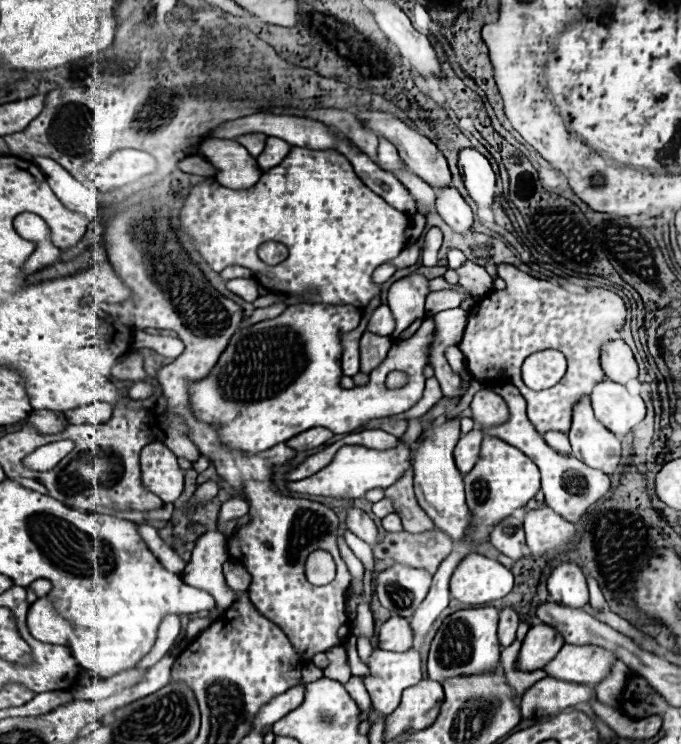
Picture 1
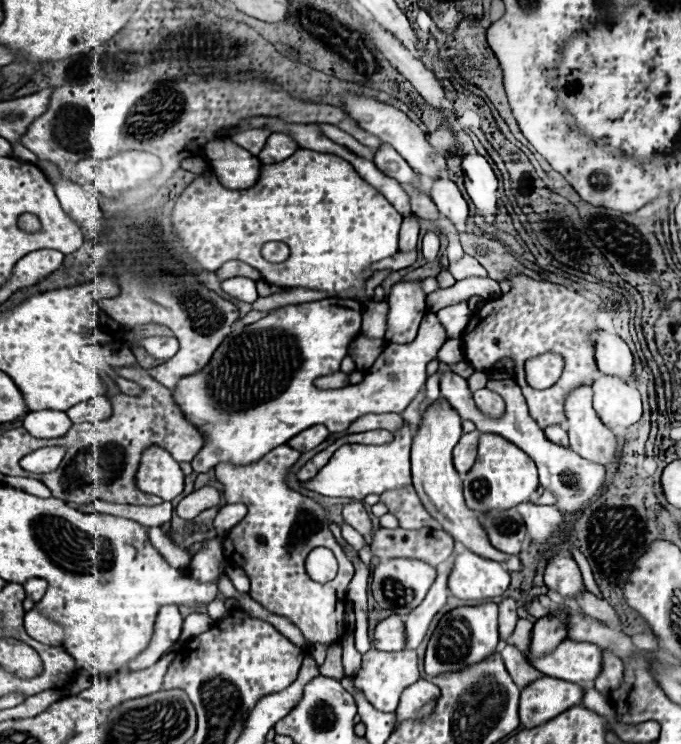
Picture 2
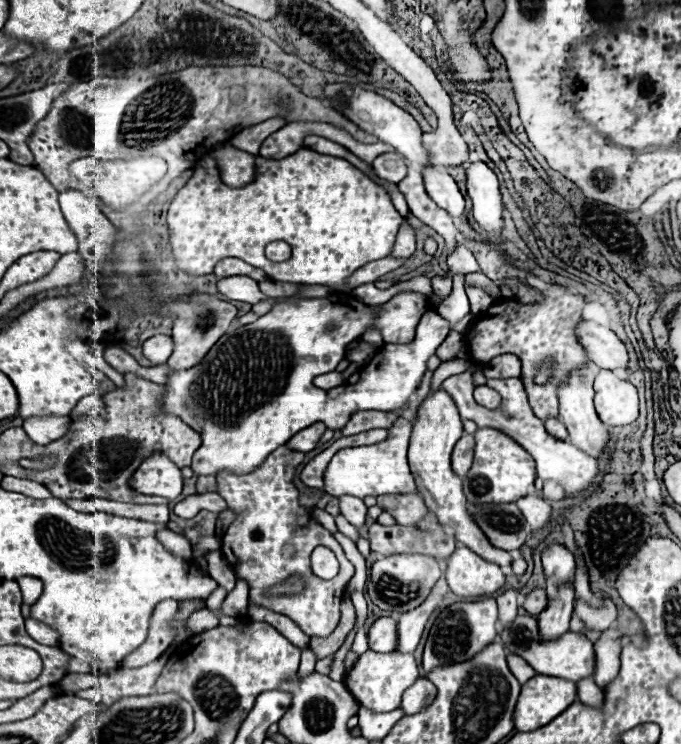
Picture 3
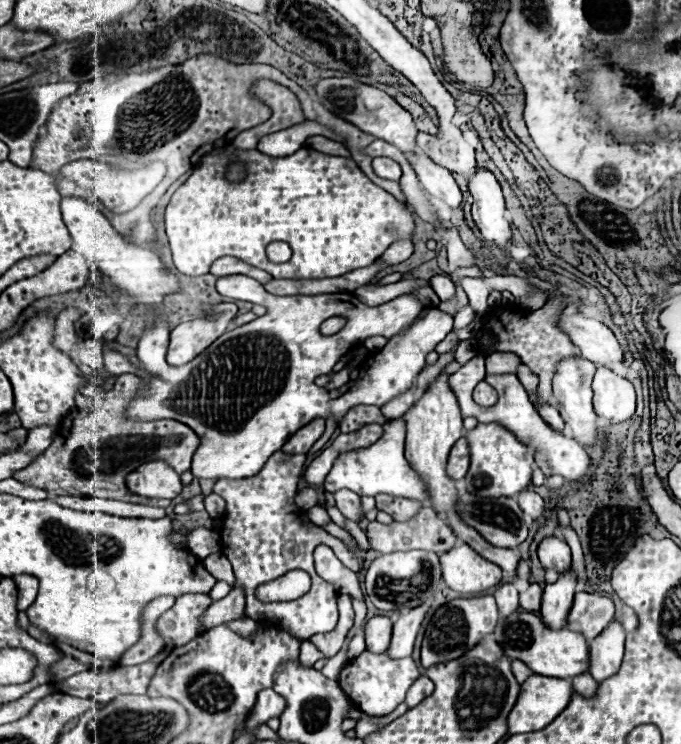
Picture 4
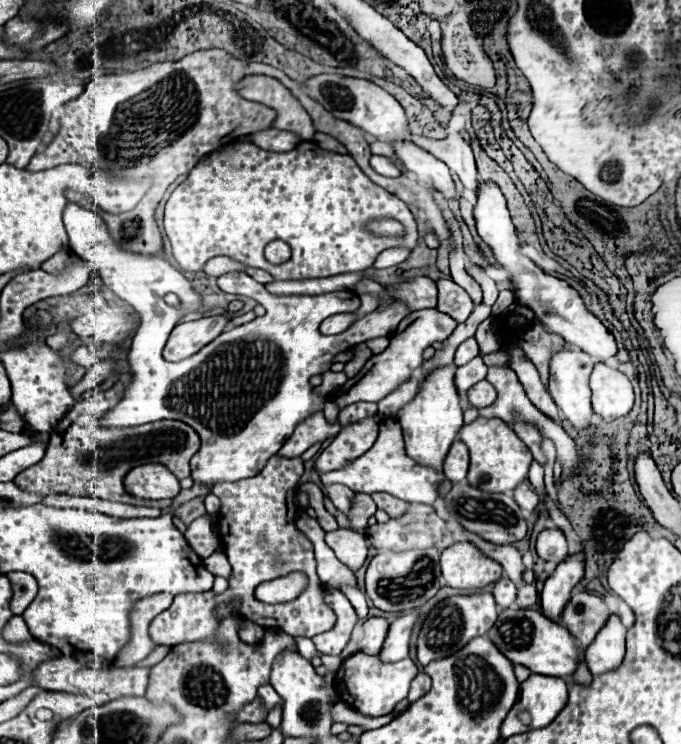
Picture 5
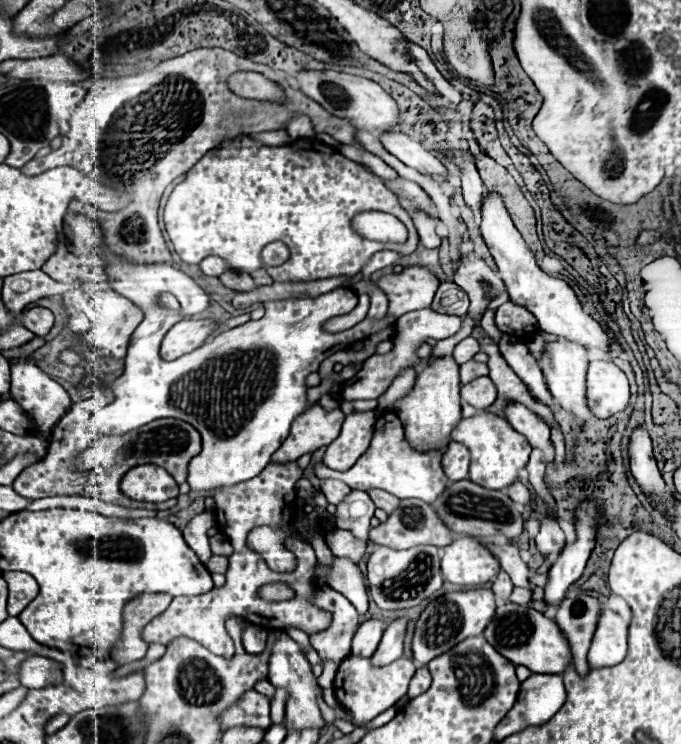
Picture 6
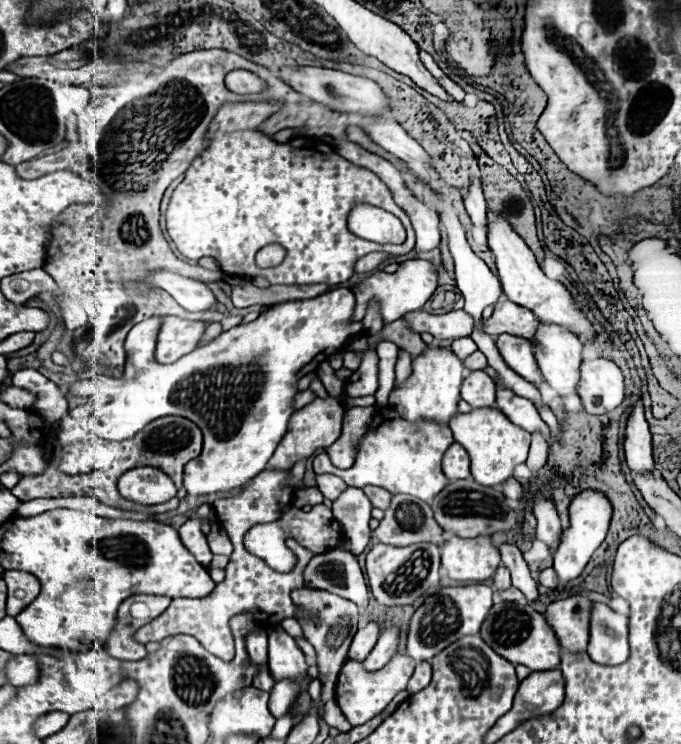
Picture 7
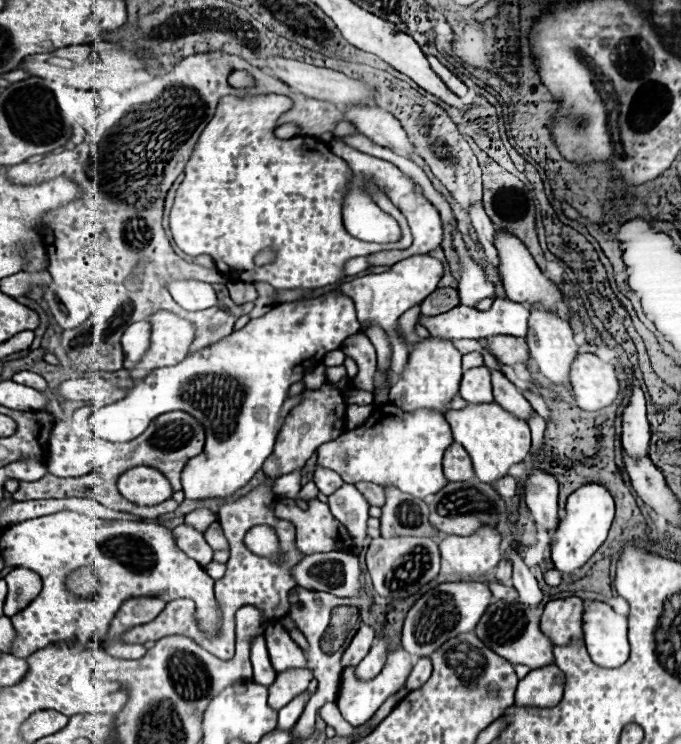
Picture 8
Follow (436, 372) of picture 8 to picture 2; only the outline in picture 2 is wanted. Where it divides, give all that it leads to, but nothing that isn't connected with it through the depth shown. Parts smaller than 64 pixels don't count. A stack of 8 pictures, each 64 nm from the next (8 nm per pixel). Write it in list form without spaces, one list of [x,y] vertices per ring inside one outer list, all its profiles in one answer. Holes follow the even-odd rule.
[[[444,398],[430,404],[422,412],[422,424],[412,442],[412,484],[418,492],[418,496],[422,498],[422,504],[428,510],[428,514],[454,540],[462,542],[468,550],[472,550],[484,558],[504,564],[508,554],[500,554],[500,550],[496,550],[488,542],[488,534],[482,530],[476,512],[468,510],[464,504],[462,480],[452,464],[452,448],[458,444],[460,436],[462,436],[462,424],[460,424],[460,416],[456,414],[456,410],[452,410],[452,406]]]

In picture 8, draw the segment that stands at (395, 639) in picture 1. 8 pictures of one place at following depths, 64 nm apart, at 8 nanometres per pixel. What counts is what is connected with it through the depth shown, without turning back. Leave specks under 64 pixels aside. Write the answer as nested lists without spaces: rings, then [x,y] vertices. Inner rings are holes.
[[[360,626],[360,630],[352,638],[348,650],[344,652],[342,666],[344,668],[346,666],[356,666],[360,660],[364,660],[364,654],[368,654],[368,650],[372,648],[374,638],[376,638],[376,634],[374,634],[374,628],[372,626]]]

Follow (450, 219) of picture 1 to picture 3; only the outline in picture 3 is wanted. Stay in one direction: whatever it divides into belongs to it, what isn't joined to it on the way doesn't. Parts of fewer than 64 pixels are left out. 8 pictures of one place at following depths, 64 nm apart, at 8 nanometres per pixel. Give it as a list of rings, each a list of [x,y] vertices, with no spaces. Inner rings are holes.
[[[428,168],[424,186],[428,196],[450,216],[460,218],[464,214],[464,196],[460,194],[454,178],[448,176],[444,170]]]

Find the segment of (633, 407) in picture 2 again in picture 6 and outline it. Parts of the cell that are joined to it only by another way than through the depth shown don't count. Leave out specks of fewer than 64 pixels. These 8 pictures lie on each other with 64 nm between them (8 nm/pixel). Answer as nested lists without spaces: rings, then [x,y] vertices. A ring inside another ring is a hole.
[[[590,362],[586,376],[586,398],[592,414],[604,420],[626,410],[630,402],[630,384],[626,374],[610,362]]]

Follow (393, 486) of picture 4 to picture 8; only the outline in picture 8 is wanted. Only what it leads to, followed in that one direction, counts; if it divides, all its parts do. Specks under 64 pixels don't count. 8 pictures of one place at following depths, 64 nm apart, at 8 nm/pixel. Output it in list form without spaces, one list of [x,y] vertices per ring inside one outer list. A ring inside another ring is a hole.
[[[380,404],[360,430],[346,432],[336,442],[320,446],[316,450],[316,466],[338,472],[346,484],[374,482],[378,486],[396,486],[416,498],[426,498],[448,484],[442,474],[442,456],[450,444],[452,430],[442,414],[432,414],[432,410],[404,414],[398,406]]]

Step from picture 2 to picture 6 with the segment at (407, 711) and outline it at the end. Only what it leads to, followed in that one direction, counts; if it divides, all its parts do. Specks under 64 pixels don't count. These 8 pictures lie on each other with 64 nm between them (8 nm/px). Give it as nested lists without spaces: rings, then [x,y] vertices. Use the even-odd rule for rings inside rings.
[[[422,666],[422,668],[418,668],[418,670],[416,670],[416,674],[414,674],[412,682],[410,682],[408,698],[412,700],[412,698],[420,696],[422,692],[426,692],[428,688],[430,688],[430,674],[428,674],[428,668],[426,668],[426,666]]]

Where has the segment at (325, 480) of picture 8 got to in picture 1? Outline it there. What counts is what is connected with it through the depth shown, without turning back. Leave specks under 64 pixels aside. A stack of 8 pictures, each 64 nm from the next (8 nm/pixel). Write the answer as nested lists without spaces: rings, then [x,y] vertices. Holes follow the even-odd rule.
[[[350,508],[348,510],[348,516],[346,516],[346,526],[360,540],[368,542],[370,546],[376,546],[378,544],[378,528],[376,528],[374,520],[366,512],[362,512],[358,508]]]

